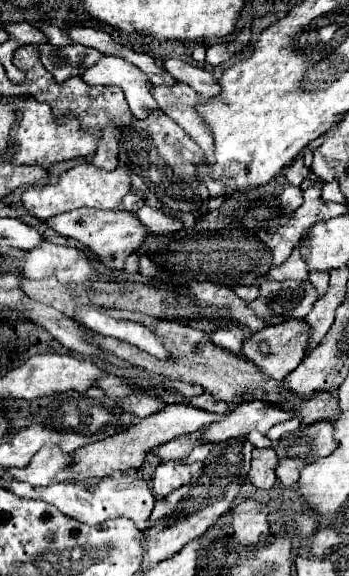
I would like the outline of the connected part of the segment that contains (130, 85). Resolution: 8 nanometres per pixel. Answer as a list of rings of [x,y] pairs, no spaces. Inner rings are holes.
[[[103,56],[97,64],[85,70],[83,80],[91,86],[123,88],[131,112],[141,120],[147,118],[153,110],[159,110],[159,104],[151,94],[149,78],[139,68],[125,62],[123,58]]]

